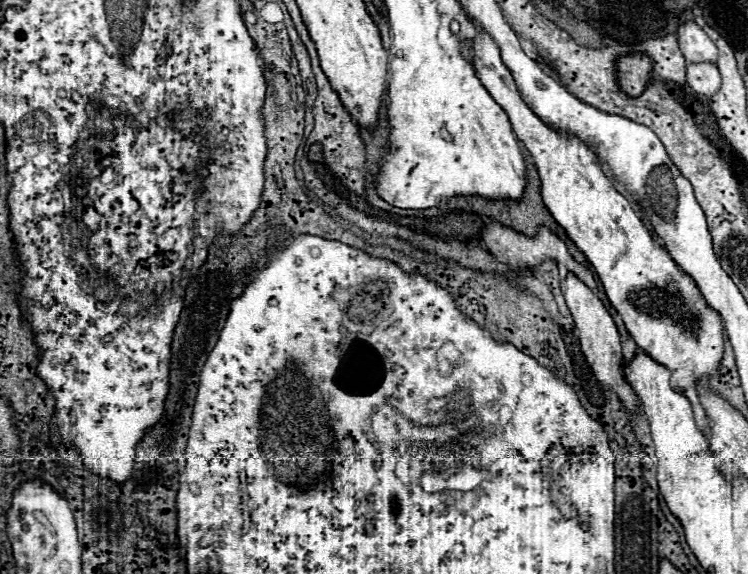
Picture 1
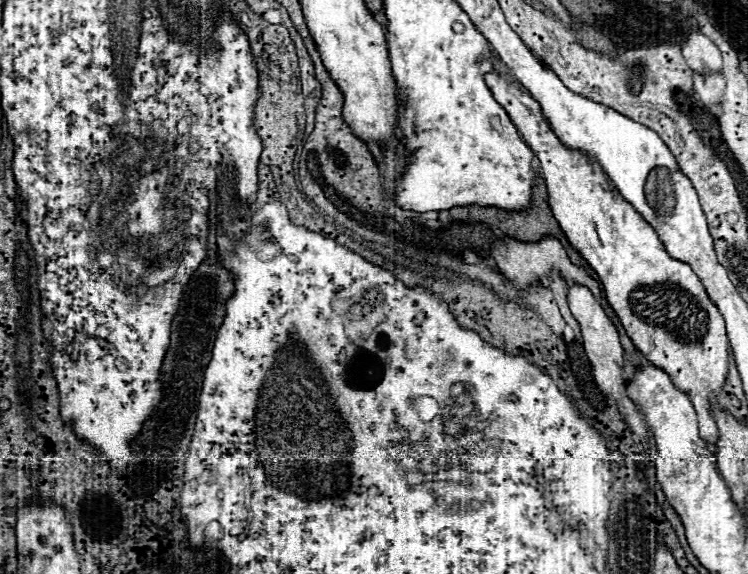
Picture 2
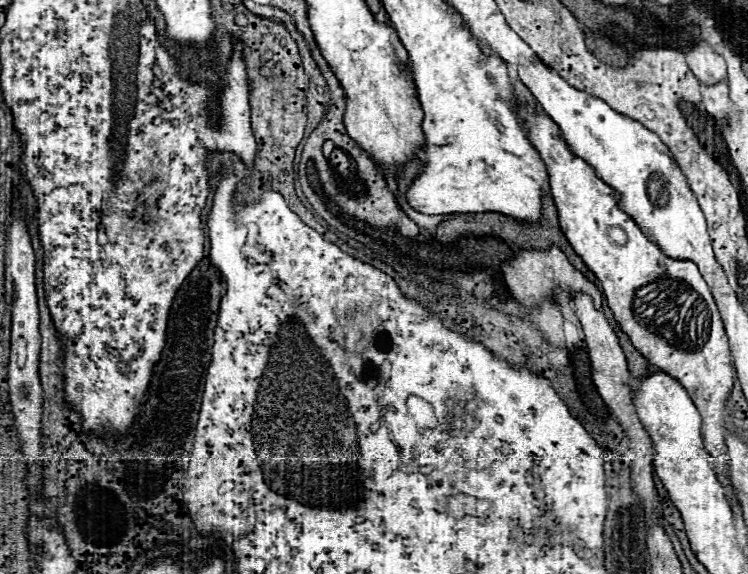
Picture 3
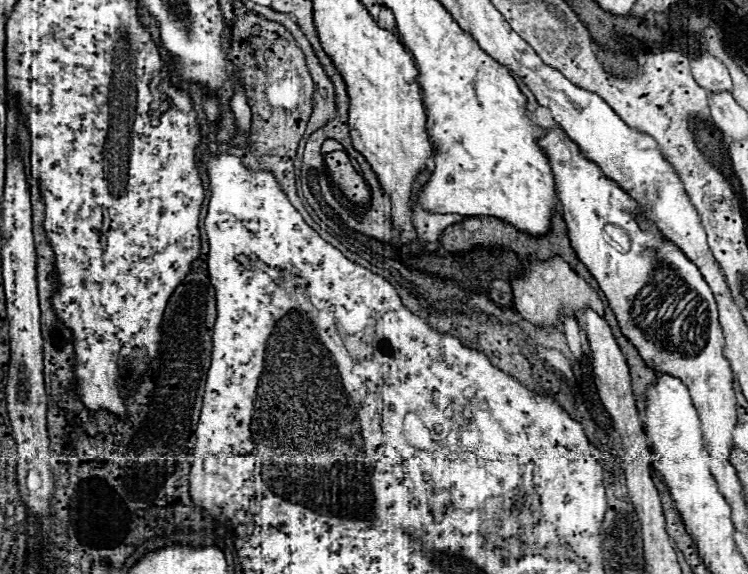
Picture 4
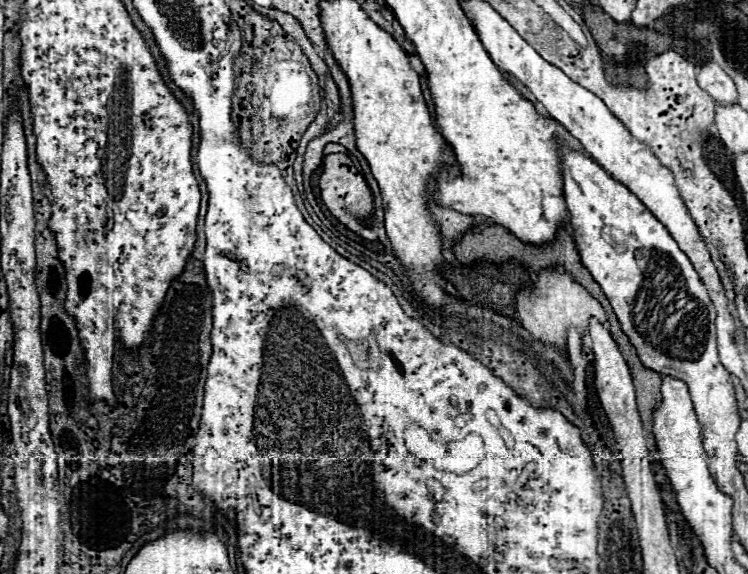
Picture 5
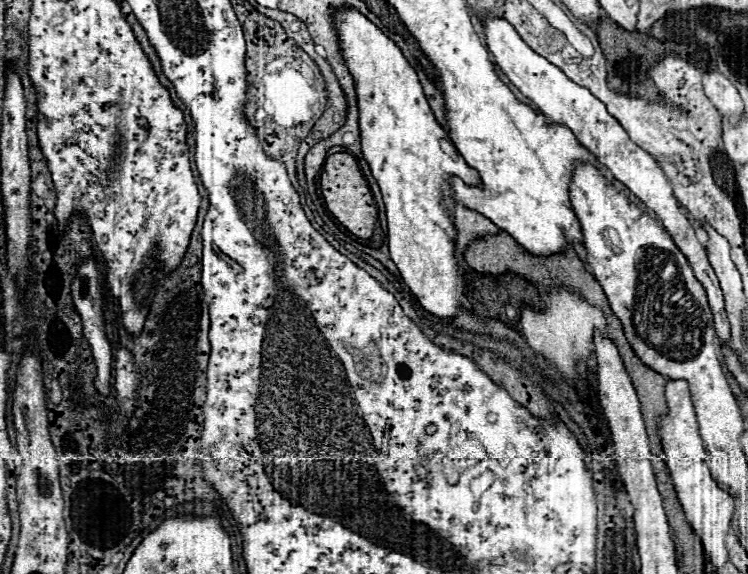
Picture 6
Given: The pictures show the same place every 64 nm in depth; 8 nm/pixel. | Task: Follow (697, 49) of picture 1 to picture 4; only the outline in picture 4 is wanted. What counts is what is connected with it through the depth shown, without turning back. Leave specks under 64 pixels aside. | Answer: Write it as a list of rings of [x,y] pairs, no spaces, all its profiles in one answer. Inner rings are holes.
[[[702,54],[692,60],[692,74],[708,92],[732,92],[732,80],[726,66],[710,54]]]

